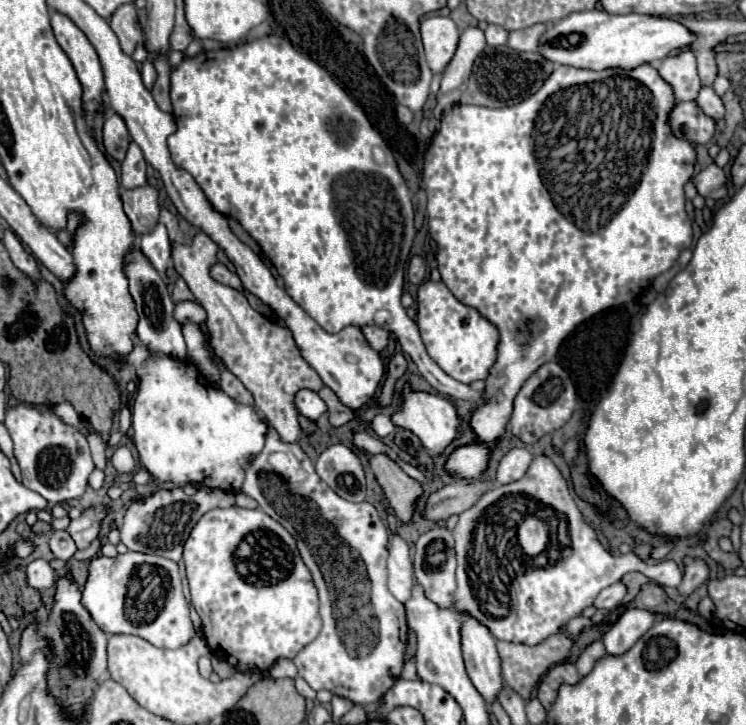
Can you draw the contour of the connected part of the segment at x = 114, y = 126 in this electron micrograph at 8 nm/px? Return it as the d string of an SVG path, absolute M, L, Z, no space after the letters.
M117 113L109 115L103 125L103 145L113 159L117 161L125 159L125 153L129 147L129 131L123 117L119 117Z

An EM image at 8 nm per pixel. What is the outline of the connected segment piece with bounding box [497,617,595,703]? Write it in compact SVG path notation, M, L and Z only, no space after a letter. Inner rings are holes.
M575 617L569 621L567 625L567 631L565 633L557 633L557 635L551 635L547 641L543 641L541 645L535 645L535 647L527 647L527 645L519 645L519 643L505 643L505 641L497 641L497 651L499 651L499 657L501 657L501 667L503 667L503 677L505 677L505 683L527 703L527 699L533 697L533 689L537 687L539 679L553 667L553 665L559 665L559 663L565 663L571 655L571 647L575 645L577 637L581 635L583 629L589 629L593 627L595 623L587 617Z

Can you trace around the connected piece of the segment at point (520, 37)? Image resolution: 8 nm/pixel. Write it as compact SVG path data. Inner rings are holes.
M533 25L533 27L527 27L527 29L511 31L507 45L515 51L535 51L543 31L545 31L545 25Z

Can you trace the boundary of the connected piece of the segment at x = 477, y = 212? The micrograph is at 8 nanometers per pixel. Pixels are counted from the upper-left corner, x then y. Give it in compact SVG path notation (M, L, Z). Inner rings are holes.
M639 65L631 71L623 69L603 69L603 71L587 71L587 69L575 69L575 67L557 67L551 77L543 83L543 87L531 95L529 99L503 107L503 109L489 109L489 107L479 107L479 105L455 105L447 117L441 119L439 131L433 135L433 141L427 149L425 155L425 167L423 167L423 187L427 191L427 213L429 213L429 235L437 241L437 263L439 263L439 273L443 283L449 287L449 291L465 305L471 305L479 309L483 317L487 317L493 325L497 325L501 341L497 349L497 361L487 377L487 387L485 387L485 403L481 403L471 419L471 427L477 433L479 443L459 447L453 451L445 463L445 469L453 477L463 477L463 479L477 479L489 459L489 447L501 437L509 415L513 411L515 395L519 393L519 387L525 379L531 377L543 363L551 361L557 351L561 341L583 321L591 319L593 315L625 305L631 301L637 301L641 293L651 287L653 279L667 271L679 257L679 253L687 247L691 247L691 219L685 213L685 183L691 181L695 173L695 163L697 163L697 151L695 143L687 143L687 139L675 139L671 135L671 127L667 127L667 115L671 115L671 107L675 107L677 99L675 93L671 91L671 85L659 75L659 71L653 65ZM543 175L555 175L555 177L565 177L569 179L569 195L571 201L567 203L555 203L551 197L549 189L549 179L543 179Z

